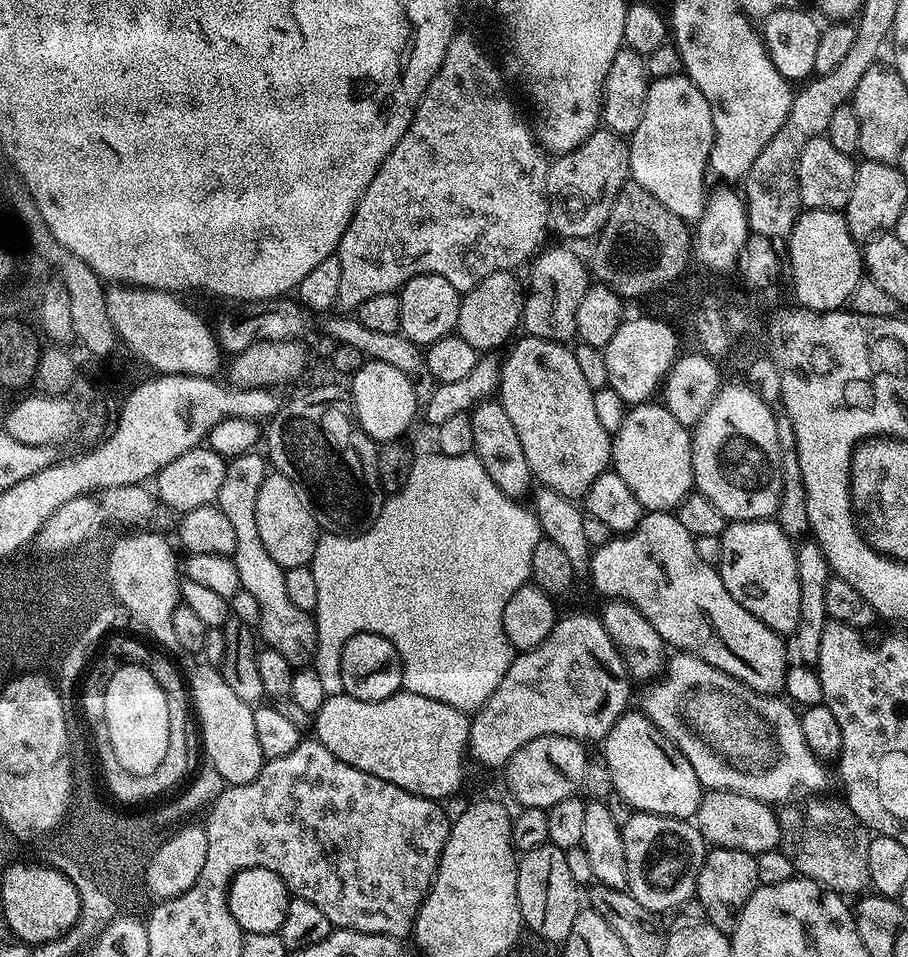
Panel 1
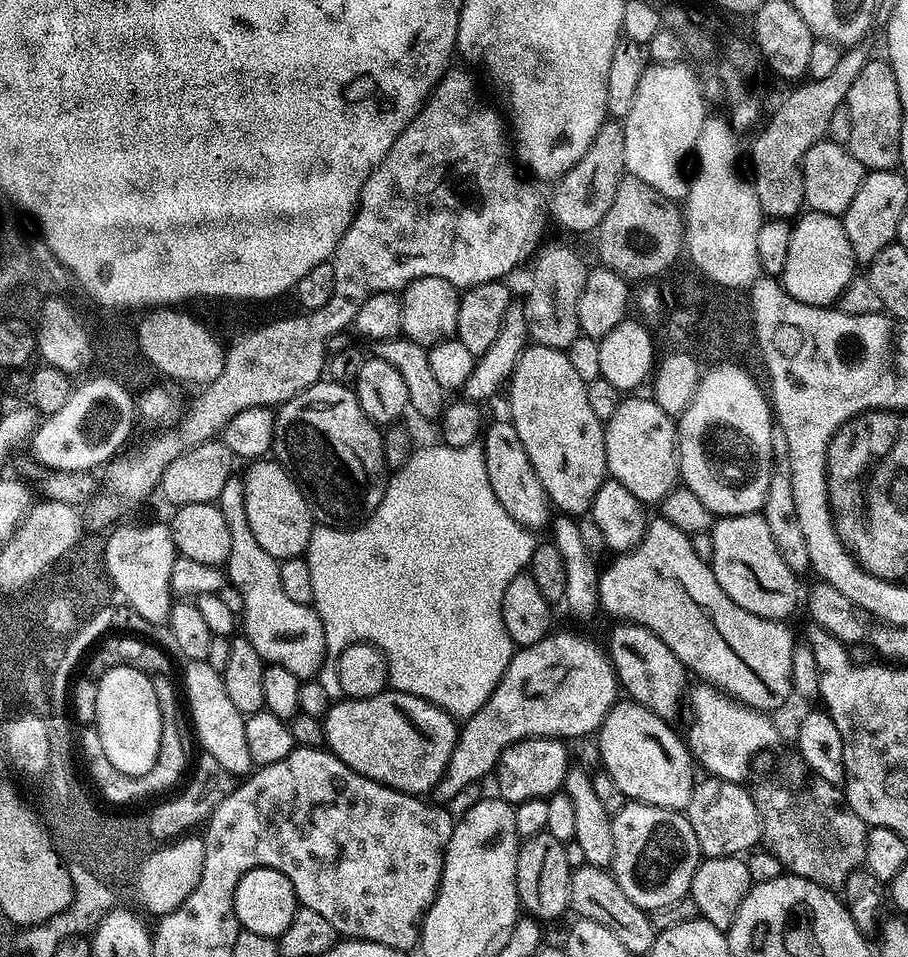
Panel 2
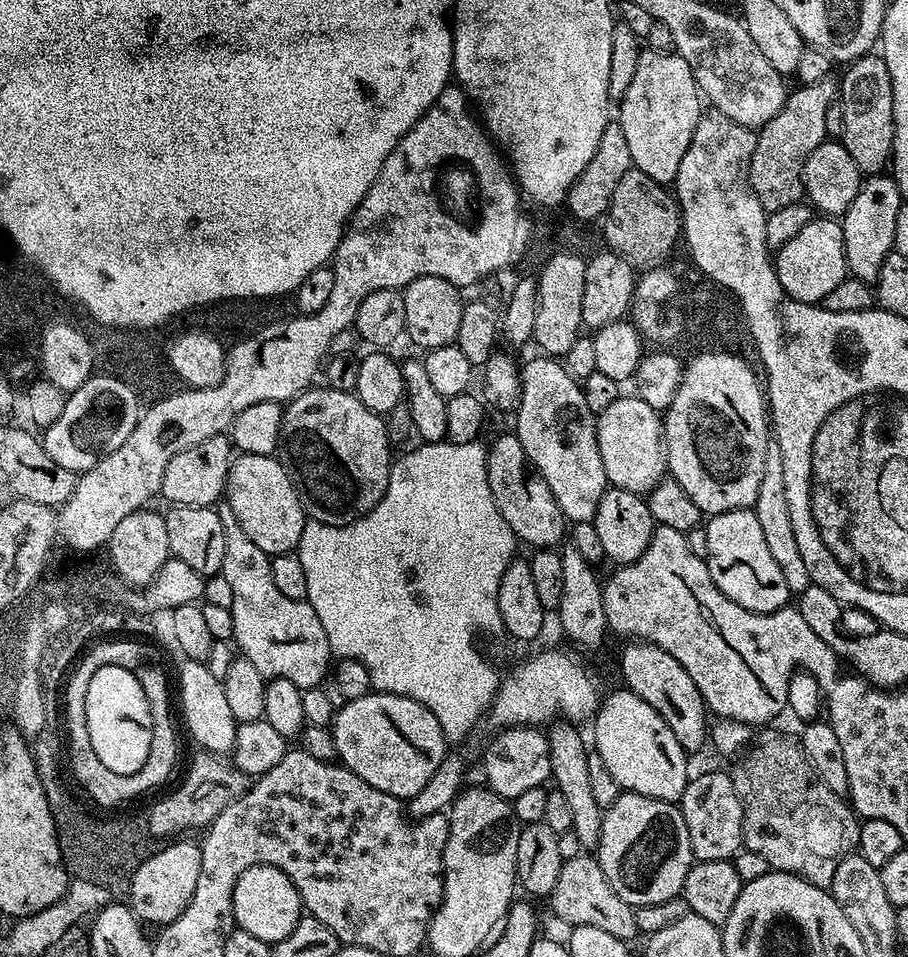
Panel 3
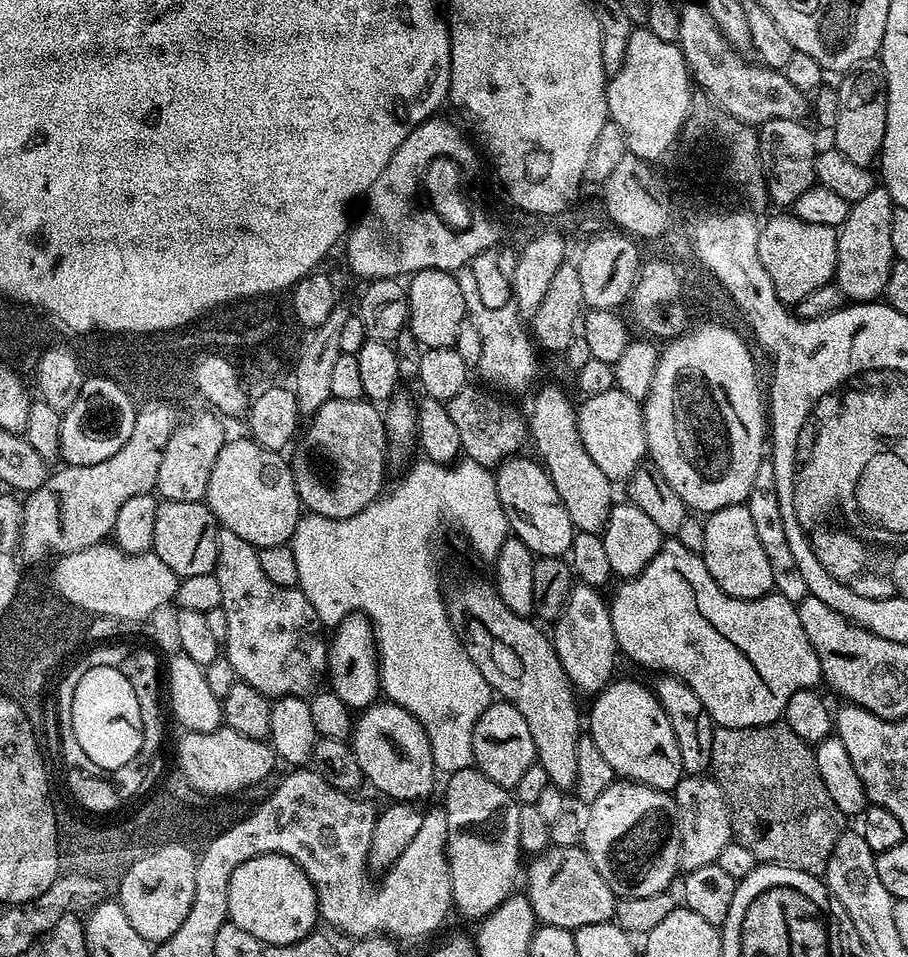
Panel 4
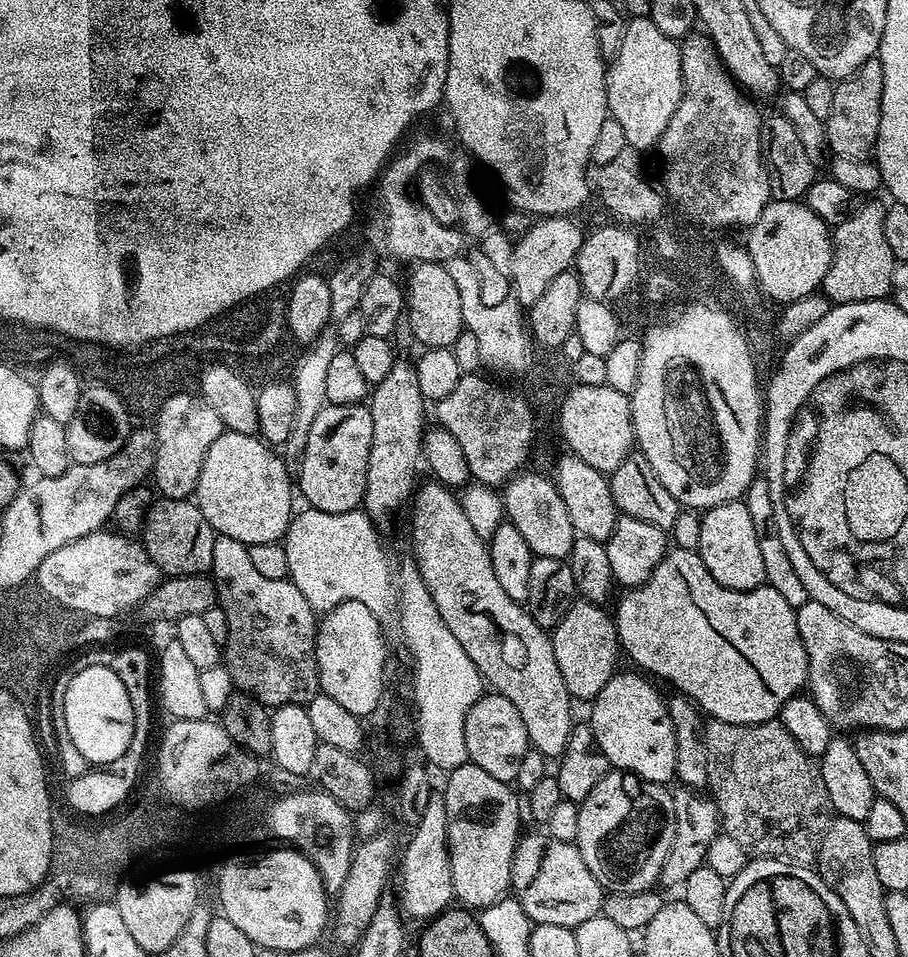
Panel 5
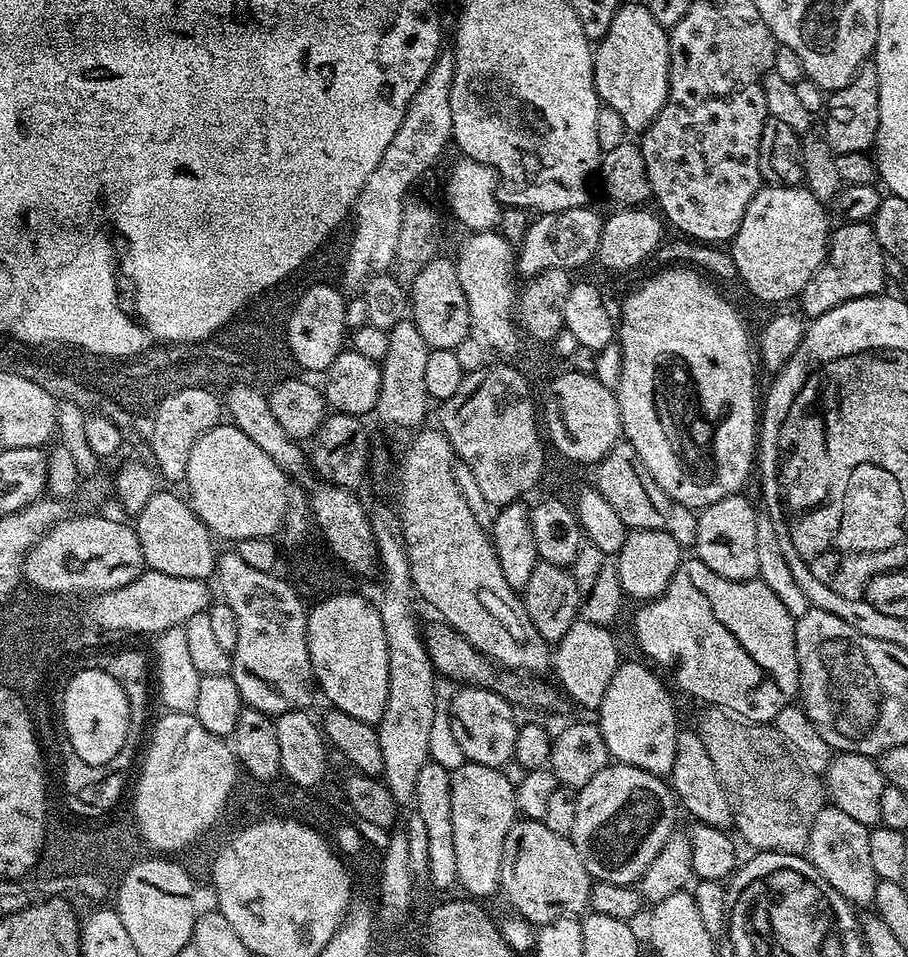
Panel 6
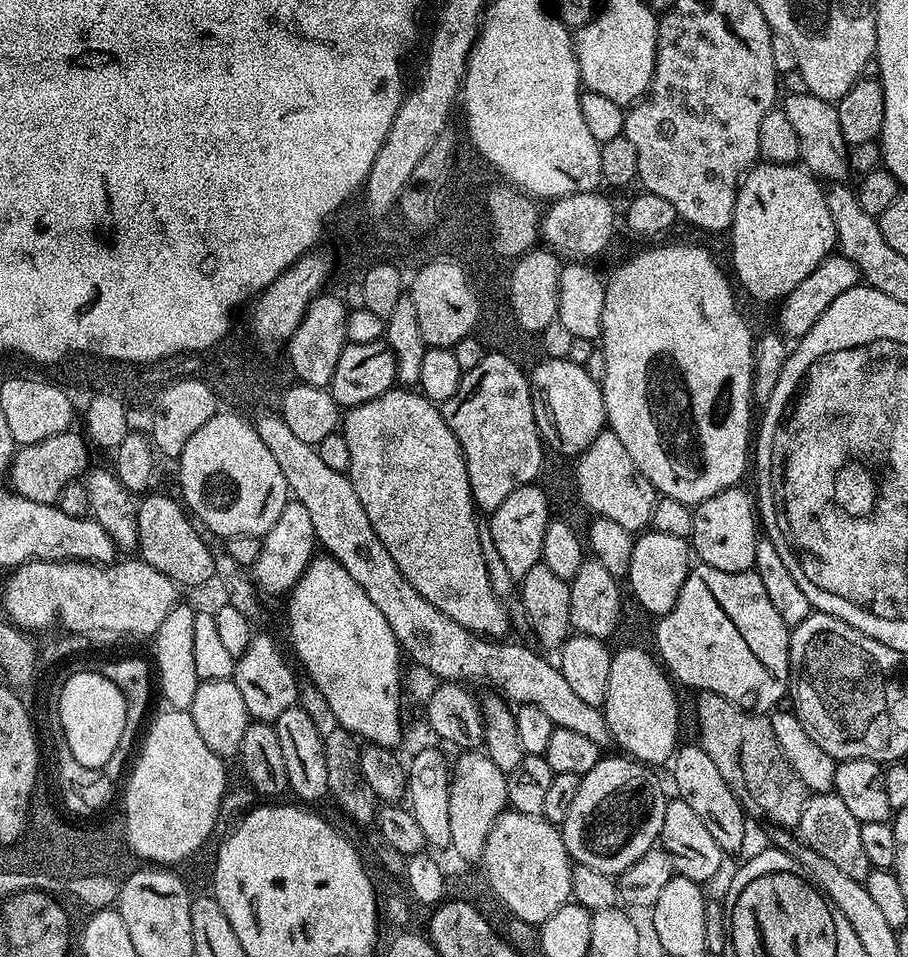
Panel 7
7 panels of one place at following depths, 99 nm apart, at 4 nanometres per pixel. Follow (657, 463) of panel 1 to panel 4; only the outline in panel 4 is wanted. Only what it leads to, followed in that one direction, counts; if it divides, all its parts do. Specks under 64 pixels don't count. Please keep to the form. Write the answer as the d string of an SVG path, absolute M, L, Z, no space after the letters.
M611 388L606 390L606 394L594 394L583 401L584 405L579 405L576 413L578 422L578 434L582 438L582 446L586 446L586 454L606 474L606 478L613 482L627 481L628 477L636 473L637 468L645 463L648 456L648 443L646 442L646 430L644 429L644 410L641 401L630 398L621 388Z

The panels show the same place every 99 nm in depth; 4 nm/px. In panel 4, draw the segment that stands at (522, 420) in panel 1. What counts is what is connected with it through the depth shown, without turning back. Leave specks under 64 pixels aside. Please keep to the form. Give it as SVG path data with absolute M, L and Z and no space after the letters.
M560 386L551 387L542 389L532 400L532 417L529 415L526 420L530 444L536 447L535 455L554 482L554 490L558 490L558 498L562 498L562 506L570 513L570 522L576 531L603 533L614 503L613 481L608 480L590 454L586 454L586 446L582 446L578 434L577 409L568 401L564 393L567 391Z

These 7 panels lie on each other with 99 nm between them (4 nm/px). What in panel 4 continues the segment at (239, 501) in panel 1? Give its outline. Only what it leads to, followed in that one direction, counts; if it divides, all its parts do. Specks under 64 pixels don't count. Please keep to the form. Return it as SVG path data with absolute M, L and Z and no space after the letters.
M220 528L218 534L218 558L214 574L222 590L220 607L223 608L228 623L222 648L230 666L234 666L237 677L269 698L311 697L326 680L329 641L320 633L320 619L318 614L314 614L314 606L310 606L306 594L299 587L274 586L274 582L270 582L270 578L266 578L266 573L262 571L257 548L246 542L246 538L238 538L238 534L234 534L229 528Z

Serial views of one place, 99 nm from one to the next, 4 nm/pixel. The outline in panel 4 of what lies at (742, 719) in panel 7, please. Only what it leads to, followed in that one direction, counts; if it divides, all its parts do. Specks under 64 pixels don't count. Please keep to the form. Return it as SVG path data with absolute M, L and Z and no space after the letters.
M785 722L763 724L753 728L721 728L714 731L710 775L722 786L728 809L732 812L732 835L735 843L746 846L757 861L781 864L802 870L811 876L823 877L831 852L846 831L846 817L834 804L815 762L814 748L794 734Z

